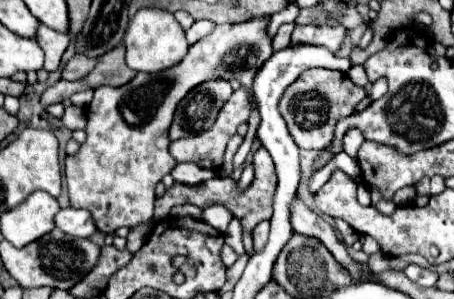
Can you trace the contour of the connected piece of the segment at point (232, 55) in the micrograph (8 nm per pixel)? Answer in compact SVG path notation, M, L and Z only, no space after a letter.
M252 19L248 23L218 25L216 31L208 35L208 39L200 39L198 43L194 43L188 55L176 67L170 67L160 75L138 73L130 83L122 87L102 85L94 89L94 99L88 105L86 141L82 143L80 151L74 157L66 157L66 163L64 163L72 207L88 209L94 217L96 227L104 233L114 233L118 227L136 227L142 223L146 225L152 223L154 185L160 183L162 177L168 175L176 165L176 161L168 153L168 145L170 145L168 129L172 125L176 105L192 87L212 77L220 77L220 79L236 77L250 91L250 83L256 67L260 67L260 63L264 63L264 59L272 55L272 45L270 45L272 39L266 35L266 23L268 19L256 19L256 21Z

